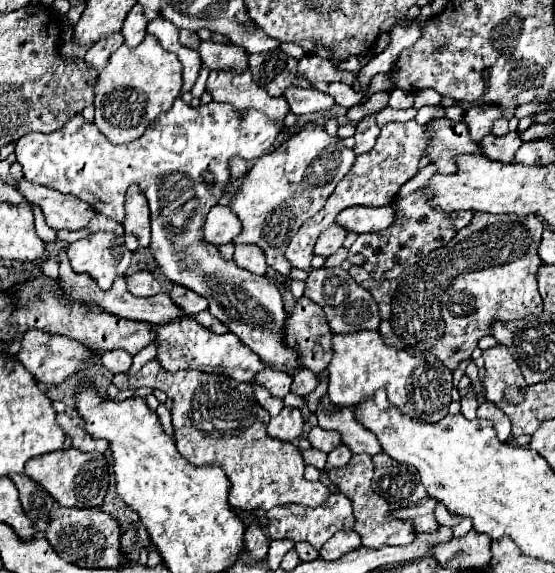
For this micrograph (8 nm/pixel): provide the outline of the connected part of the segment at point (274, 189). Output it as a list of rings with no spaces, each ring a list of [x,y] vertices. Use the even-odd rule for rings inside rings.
[[[318,123],[304,125],[298,133],[286,139],[280,147],[260,157],[254,167],[246,173],[242,187],[232,197],[232,211],[242,219],[242,233],[234,245],[256,243],[266,253],[266,263],[280,275],[290,275],[292,265],[284,257],[284,251],[304,221],[314,217],[332,195],[336,183],[354,165],[356,153],[342,143],[338,137],[326,133]]]

